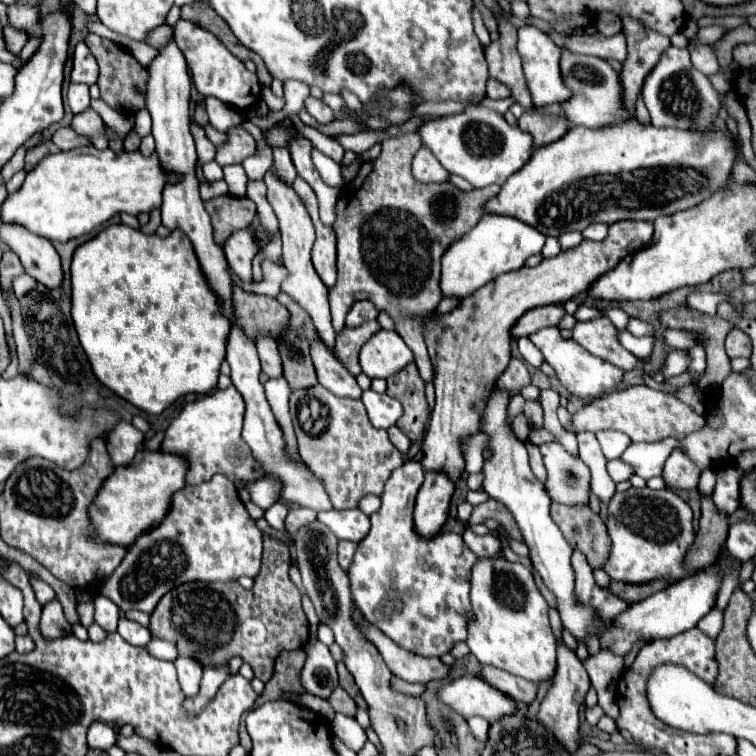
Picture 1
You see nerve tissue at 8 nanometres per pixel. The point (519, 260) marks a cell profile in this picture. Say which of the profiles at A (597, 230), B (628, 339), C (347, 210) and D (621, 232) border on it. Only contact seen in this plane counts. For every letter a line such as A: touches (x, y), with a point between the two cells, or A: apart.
A: apart
B: apart
C: touches (447, 248)
D: touches (491, 280)

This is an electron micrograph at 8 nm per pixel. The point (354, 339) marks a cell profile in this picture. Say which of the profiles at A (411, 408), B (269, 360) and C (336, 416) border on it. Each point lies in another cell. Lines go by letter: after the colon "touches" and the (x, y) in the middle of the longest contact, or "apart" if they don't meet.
A: apart
B: apart
C: apart

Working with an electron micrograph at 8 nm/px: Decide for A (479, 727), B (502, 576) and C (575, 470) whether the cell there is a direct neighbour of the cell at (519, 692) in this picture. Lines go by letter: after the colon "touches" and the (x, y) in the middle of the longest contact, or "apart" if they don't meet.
A: apart
B: touches (508, 672)
C: apart

